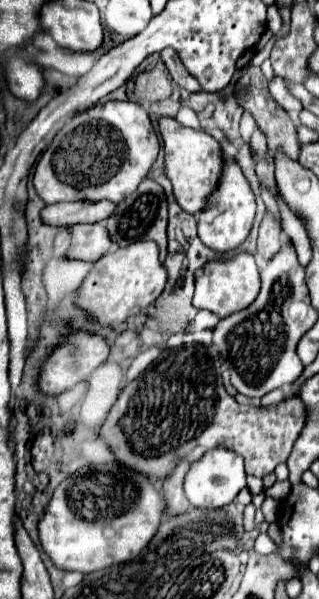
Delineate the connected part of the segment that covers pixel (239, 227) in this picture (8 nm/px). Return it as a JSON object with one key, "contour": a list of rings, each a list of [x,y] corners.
{"contour":[[[226,153],[222,157],[224,157],[224,167],[222,167],[218,187],[212,191],[212,195],[206,201],[206,207],[198,215],[198,237],[202,239],[204,245],[212,247],[214,251],[226,253],[236,249],[248,237],[256,215],[256,201],[248,185],[248,179],[244,177],[242,167],[236,163],[236,159],[228,157]]]}

